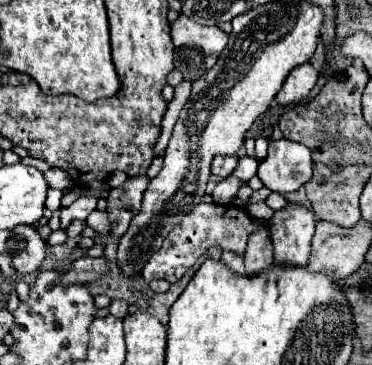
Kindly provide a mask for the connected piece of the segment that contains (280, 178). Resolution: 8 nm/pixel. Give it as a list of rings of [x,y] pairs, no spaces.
[[[293,140],[269,142],[269,154],[259,164],[257,176],[273,192],[295,192],[311,180],[311,152]]]

